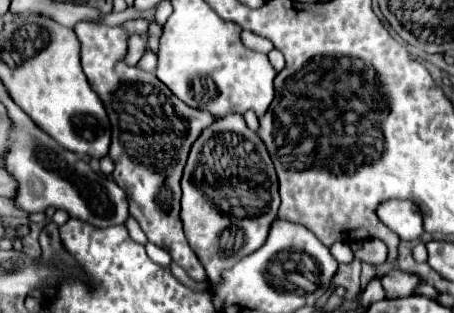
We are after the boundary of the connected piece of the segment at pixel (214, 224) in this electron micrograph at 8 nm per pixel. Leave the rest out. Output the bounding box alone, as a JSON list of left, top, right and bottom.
[181,115,279,281]

